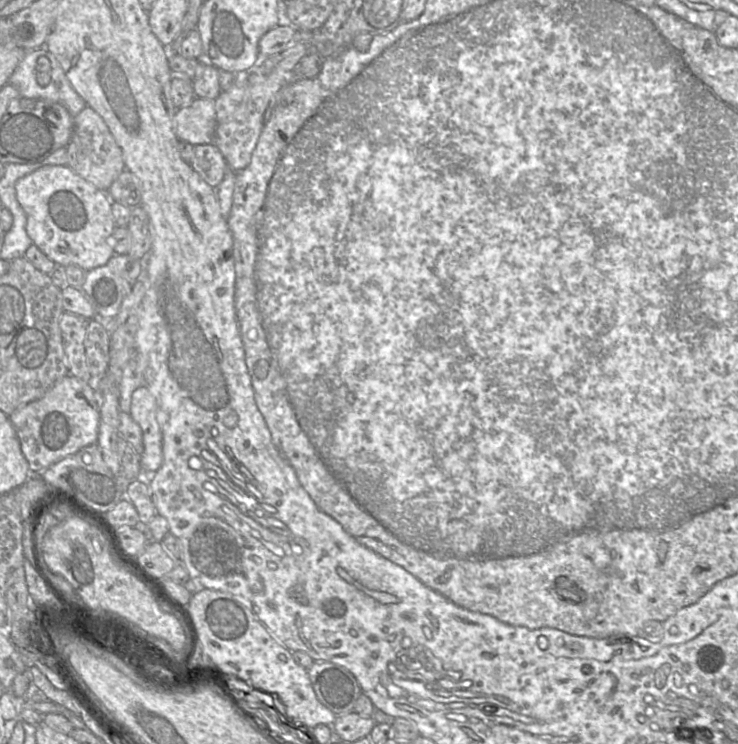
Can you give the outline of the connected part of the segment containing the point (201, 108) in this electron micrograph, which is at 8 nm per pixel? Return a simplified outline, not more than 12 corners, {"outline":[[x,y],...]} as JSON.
{"outline":[[214,100],[176,111],[175,132],[193,146],[214,143]]}

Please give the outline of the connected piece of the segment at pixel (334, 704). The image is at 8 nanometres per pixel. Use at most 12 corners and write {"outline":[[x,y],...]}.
{"outline":[[327,661],[307,672],[317,699],[336,716],[362,692],[351,672]]}

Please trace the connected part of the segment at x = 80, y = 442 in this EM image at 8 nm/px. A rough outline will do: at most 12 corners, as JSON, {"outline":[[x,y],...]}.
{"outline":[[67,375],[9,415],[31,474],[97,443],[100,392]]}

